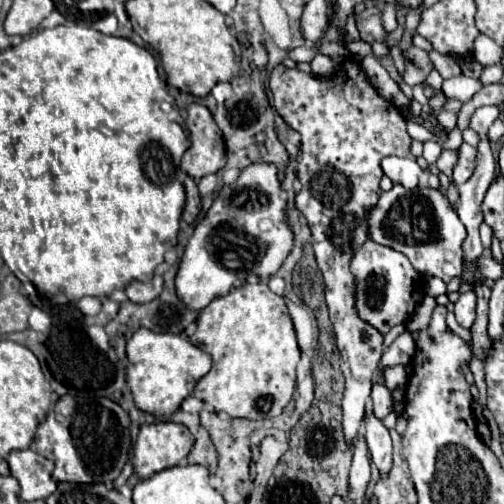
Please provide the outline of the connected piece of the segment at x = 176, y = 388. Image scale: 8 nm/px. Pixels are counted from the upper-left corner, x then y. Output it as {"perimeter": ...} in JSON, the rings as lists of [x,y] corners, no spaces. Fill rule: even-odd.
{"perimeter":[[[139,327],[127,341],[127,385],[135,405],[151,415],[171,415],[191,395],[195,383],[209,373],[211,355],[173,333],[155,333]]]}

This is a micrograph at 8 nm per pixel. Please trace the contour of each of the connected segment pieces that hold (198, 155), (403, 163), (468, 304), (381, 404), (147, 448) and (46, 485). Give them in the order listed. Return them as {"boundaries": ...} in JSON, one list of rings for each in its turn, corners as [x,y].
{"boundaries":[[[[191,103],[187,109],[187,129],[191,147],[181,159],[181,171],[199,181],[203,175],[217,173],[225,167],[225,143],[221,129],[213,121],[211,111],[201,103]]],[[[385,157],[381,161],[381,167],[383,167],[383,173],[393,181],[393,183],[399,183],[403,187],[409,187],[409,189],[415,189],[417,187],[417,181],[419,181],[419,173],[423,171],[415,157]]],[[[467,291],[455,303],[455,319],[465,329],[469,329],[473,325],[473,319],[475,319],[475,301],[477,301],[475,293]]],[[[373,383],[371,399],[373,399],[373,413],[377,415],[377,419],[383,421],[391,413],[391,407],[393,407],[393,399],[391,399],[389,389],[385,385]]],[[[149,423],[141,425],[139,437],[135,441],[135,457],[133,467],[141,479],[163,471],[165,467],[173,467],[185,463],[193,447],[193,435],[185,425],[179,423]]],[[[25,449],[25,451],[11,451],[7,459],[11,467],[11,475],[21,485],[21,499],[35,501],[47,499],[55,489],[57,483],[53,481],[53,461],[45,459],[43,455]]]]}

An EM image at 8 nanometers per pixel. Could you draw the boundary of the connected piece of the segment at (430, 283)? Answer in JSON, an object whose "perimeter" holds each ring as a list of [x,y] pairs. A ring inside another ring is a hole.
{"perimeter":[[[438,277],[427,278],[425,282],[425,292],[427,295],[434,298],[438,297],[439,295],[446,294],[446,283]]]}

